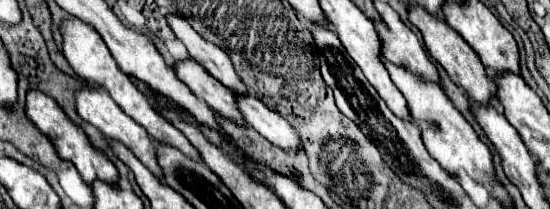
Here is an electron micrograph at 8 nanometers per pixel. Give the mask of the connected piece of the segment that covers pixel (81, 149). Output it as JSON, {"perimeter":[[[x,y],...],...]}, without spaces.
{"perimeter":[[[29,91],[29,93],[27,93],[27,107],[25,107],[25,113],[27,113],[27,117],[37,125],[37,129],[39,129],[43,135],[47,135],[47,137],[51,139],[51,143],[55,145],[57,155],[59,155],[61,159],[65,159],[65,161],[71,161],[71,163],[77,167],[77,171],[79,171],[79,175],[81,175],[81,179],[83,179],[85,183],[95,181],[95,177],[97,177],[97,179],[107,179],[107,183],[113,183],[113,181],[117,179],[117,169],[115,169],[115,165],[113,165],[103,153],[95,151],[95,149],[91,147],[91,143],[87,141],[85,133],[83,133],[81,129],[77,129],[77,127],[67,119],[67,115],[63,115],[63,109],[61,109],[51,97],[43,95],[41,91]]]}

